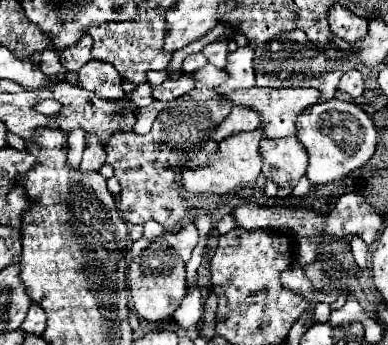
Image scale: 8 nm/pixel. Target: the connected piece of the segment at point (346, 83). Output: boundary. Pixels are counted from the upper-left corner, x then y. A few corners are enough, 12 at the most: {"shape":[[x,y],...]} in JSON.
{"shape":[[355,69],[345,73],[339,89],[353,99],[363,95],[365,87],[361,73]]}

